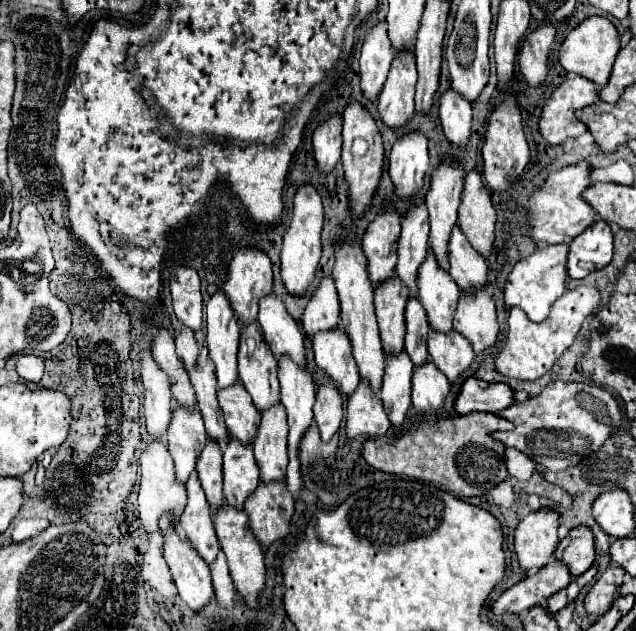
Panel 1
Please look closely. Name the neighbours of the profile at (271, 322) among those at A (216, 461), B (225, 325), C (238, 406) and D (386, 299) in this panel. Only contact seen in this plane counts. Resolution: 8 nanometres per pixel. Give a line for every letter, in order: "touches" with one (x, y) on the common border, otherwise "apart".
A: apart
B: apart
C: apart
D: apart

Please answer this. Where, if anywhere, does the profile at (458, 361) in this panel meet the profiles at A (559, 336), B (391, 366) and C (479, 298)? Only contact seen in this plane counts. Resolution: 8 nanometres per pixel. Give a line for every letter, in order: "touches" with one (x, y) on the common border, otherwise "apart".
A: apart
B: apart
C: touches (467, 339)

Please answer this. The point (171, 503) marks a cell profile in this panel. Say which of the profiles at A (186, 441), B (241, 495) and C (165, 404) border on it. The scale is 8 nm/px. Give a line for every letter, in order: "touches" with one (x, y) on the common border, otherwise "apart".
A: touches (173, 466)
B: apart
C: touches (159, 439)

